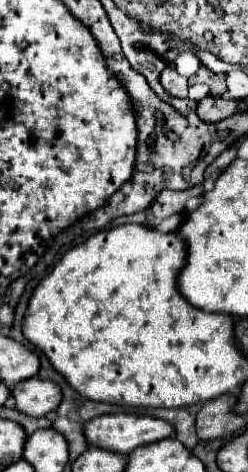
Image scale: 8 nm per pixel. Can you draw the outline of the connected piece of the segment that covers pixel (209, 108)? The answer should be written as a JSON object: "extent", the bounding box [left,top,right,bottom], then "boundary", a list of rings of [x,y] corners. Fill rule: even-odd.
{"extent":[197,95,221,123],"boundary":[[[208,95],[199,100],[197,116],[206,123],[215,123],[221,120],[221,98]]]}

